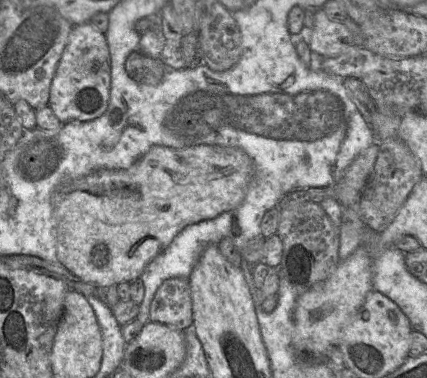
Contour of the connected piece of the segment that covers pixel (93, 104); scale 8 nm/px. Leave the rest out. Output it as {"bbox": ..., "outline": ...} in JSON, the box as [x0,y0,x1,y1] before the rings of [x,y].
{"bbox":[49,22,111,123],"outline":[[[91,22],[76,25],[70,32],[68,42],[51,82],[49,106],[61,123],[86,122],[104,114],[110,99],[111,56],[105,33],[97,30]]]}

